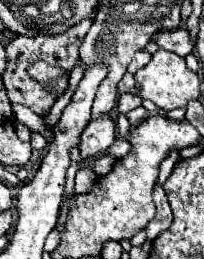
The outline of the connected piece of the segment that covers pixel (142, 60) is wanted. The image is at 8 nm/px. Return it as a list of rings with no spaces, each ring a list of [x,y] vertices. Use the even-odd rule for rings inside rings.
[[[139,51],[139,53],[135,53],[135,57],[131,59],[131,63],[129,63],[127,71],[135,73],[135,71],[137,71],[137,69],[141,69],[145,63],[149,63],[149,59],[151,59],[151,55],[149,55],[147,51]]]

